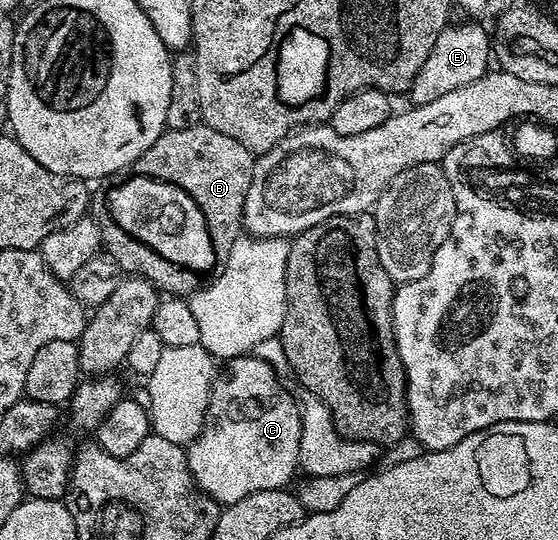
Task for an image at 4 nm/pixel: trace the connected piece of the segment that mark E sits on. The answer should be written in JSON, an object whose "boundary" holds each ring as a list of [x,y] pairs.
{"boundary":[[[468,23],[472,25],[460,25],[449,27],[438,35],[438,43],[434,43],[434,51],[426,58],[426,63],[422,63],[422,71],[414,79],[410,90],[412,105],[425,105],[438,99],[441,95],[446,95],[450,91],[455,91],[457,87],[466,87],[482,75],[489,72],[490,58],[494,53],[494,45],[490,40],[490,33],[483,29],[483,24]]]}

